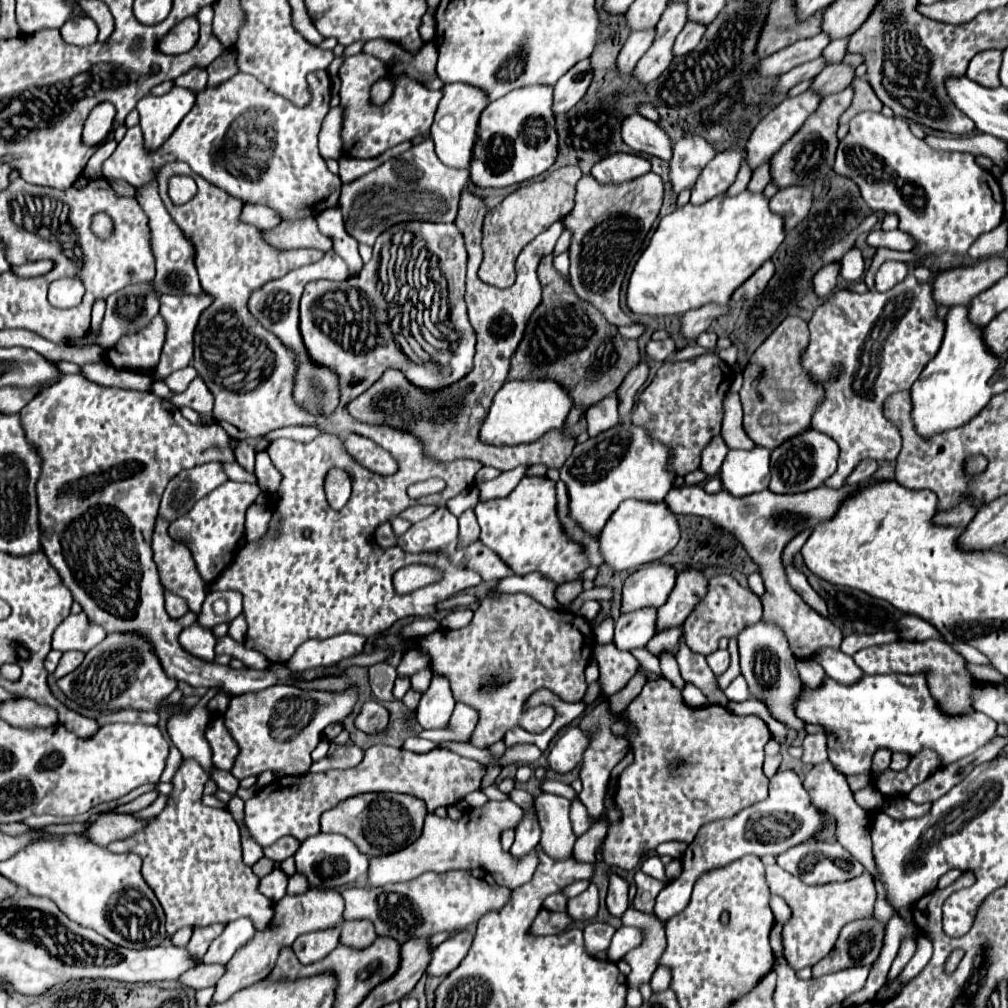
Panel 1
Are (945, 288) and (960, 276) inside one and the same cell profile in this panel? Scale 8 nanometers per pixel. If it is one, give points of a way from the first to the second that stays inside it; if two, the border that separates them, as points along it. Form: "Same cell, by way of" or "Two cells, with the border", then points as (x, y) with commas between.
Same cell, by way of (951, 281)

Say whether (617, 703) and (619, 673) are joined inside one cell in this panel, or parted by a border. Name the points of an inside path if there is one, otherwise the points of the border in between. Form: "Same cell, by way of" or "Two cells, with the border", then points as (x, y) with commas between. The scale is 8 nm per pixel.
Two cells, with the border (607, 697), (614, 695), (615, 693), (618, 693), (621, 689), (623, 689), (623, 687), (627, 685), (627, 683), (636, 675), (637, 672)

